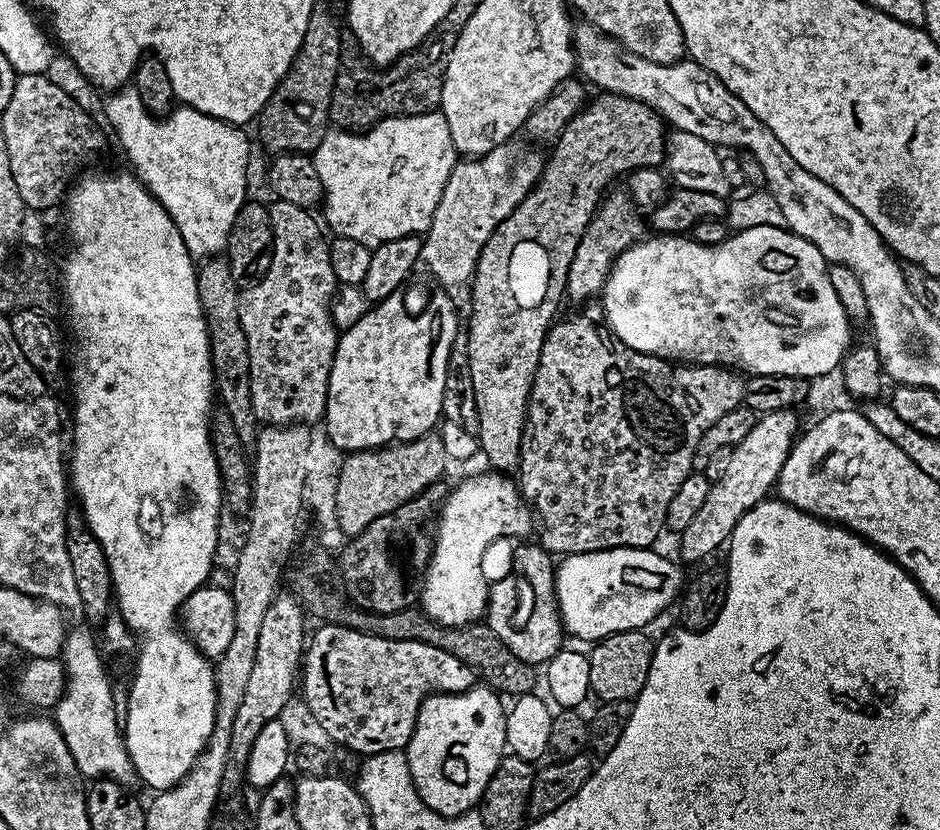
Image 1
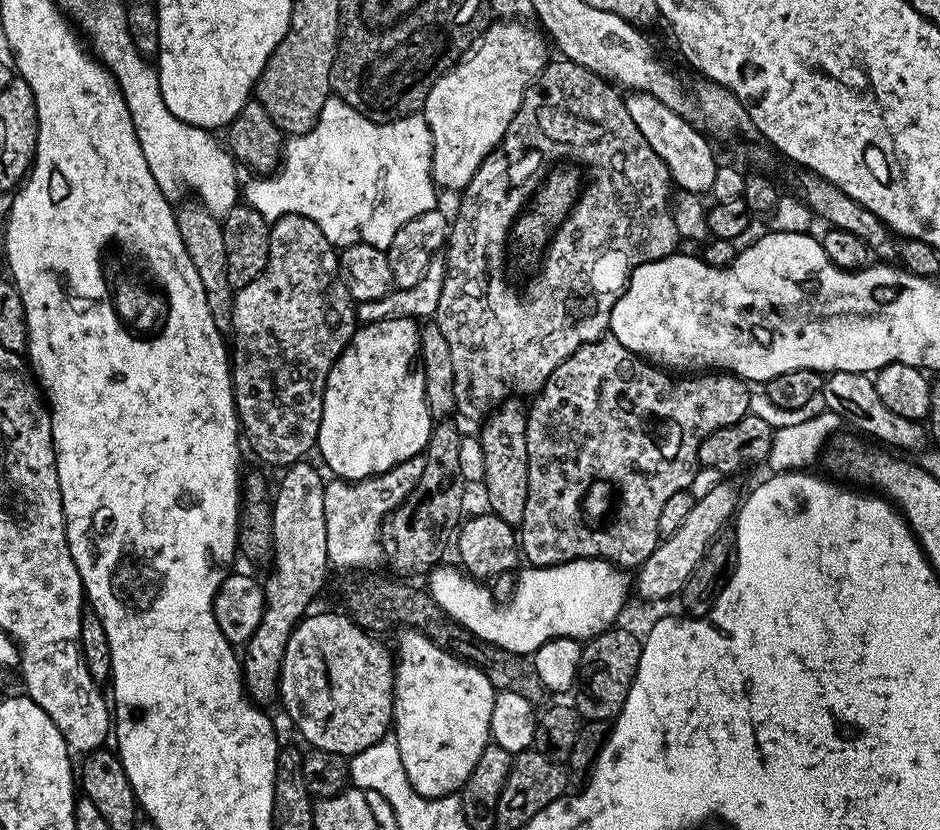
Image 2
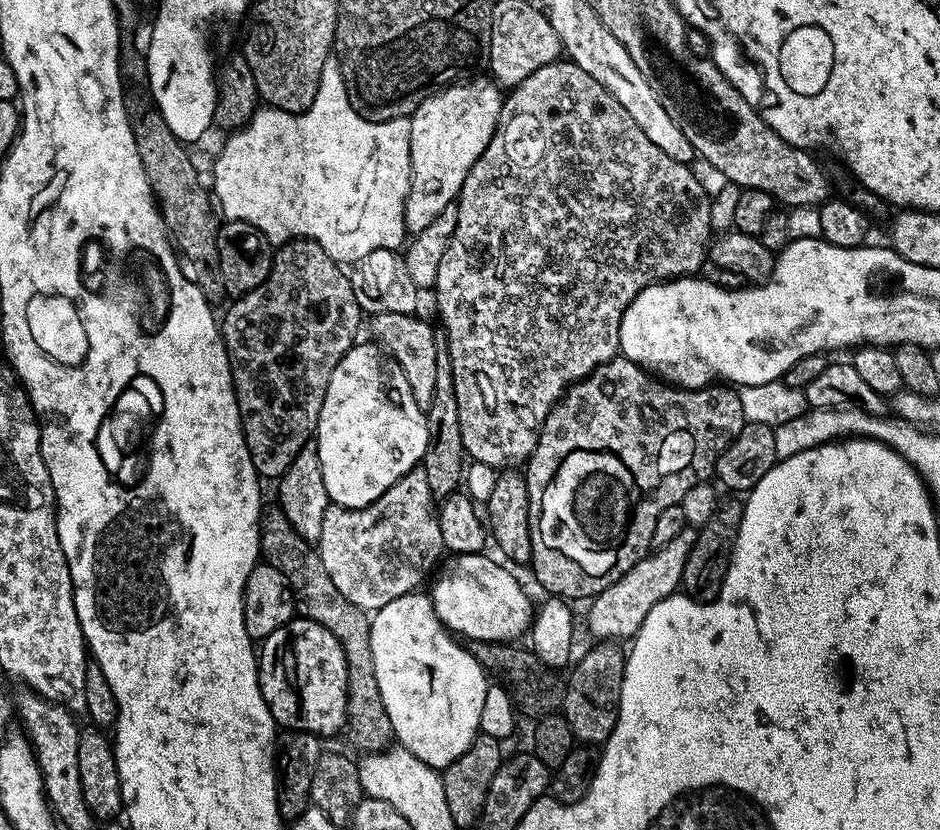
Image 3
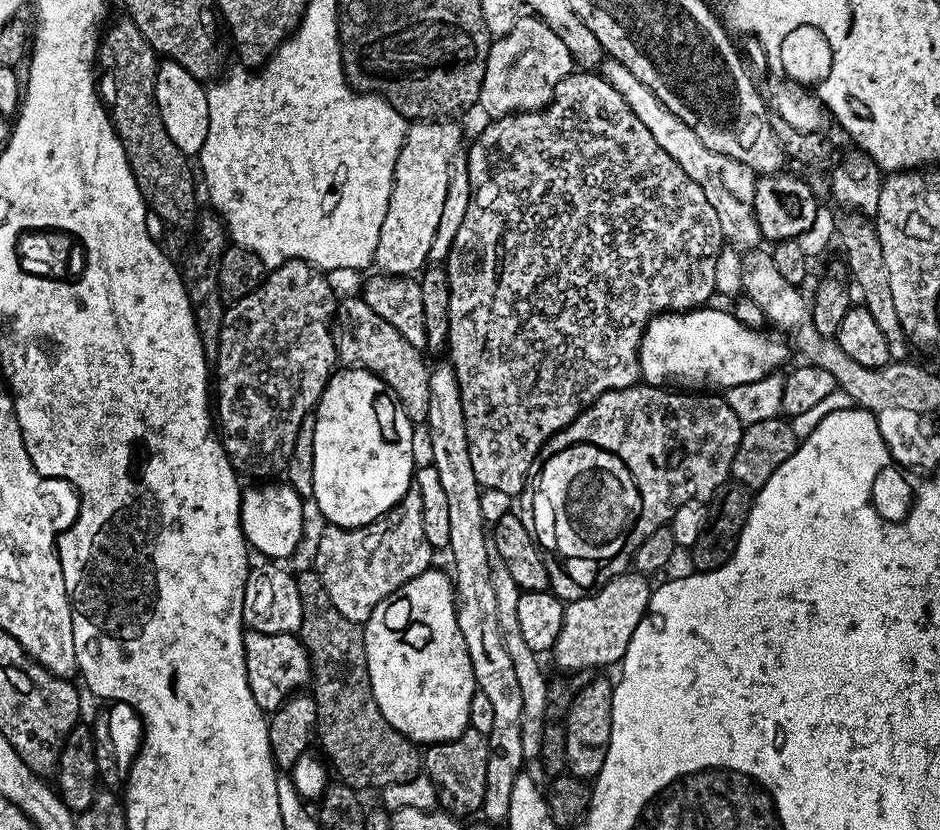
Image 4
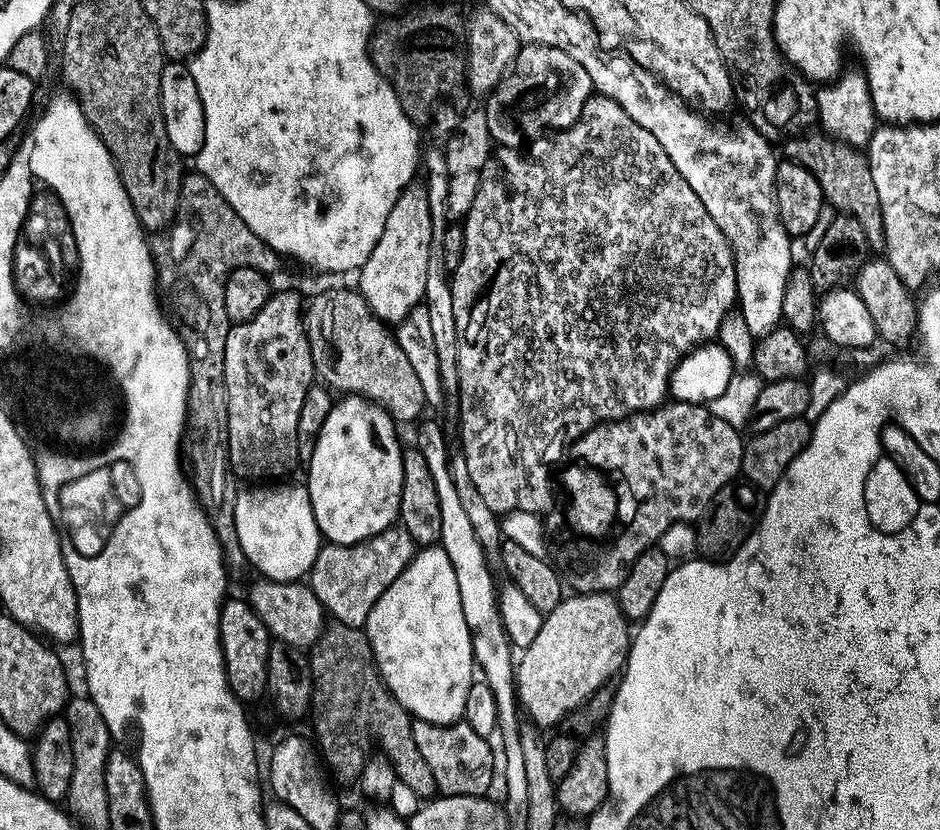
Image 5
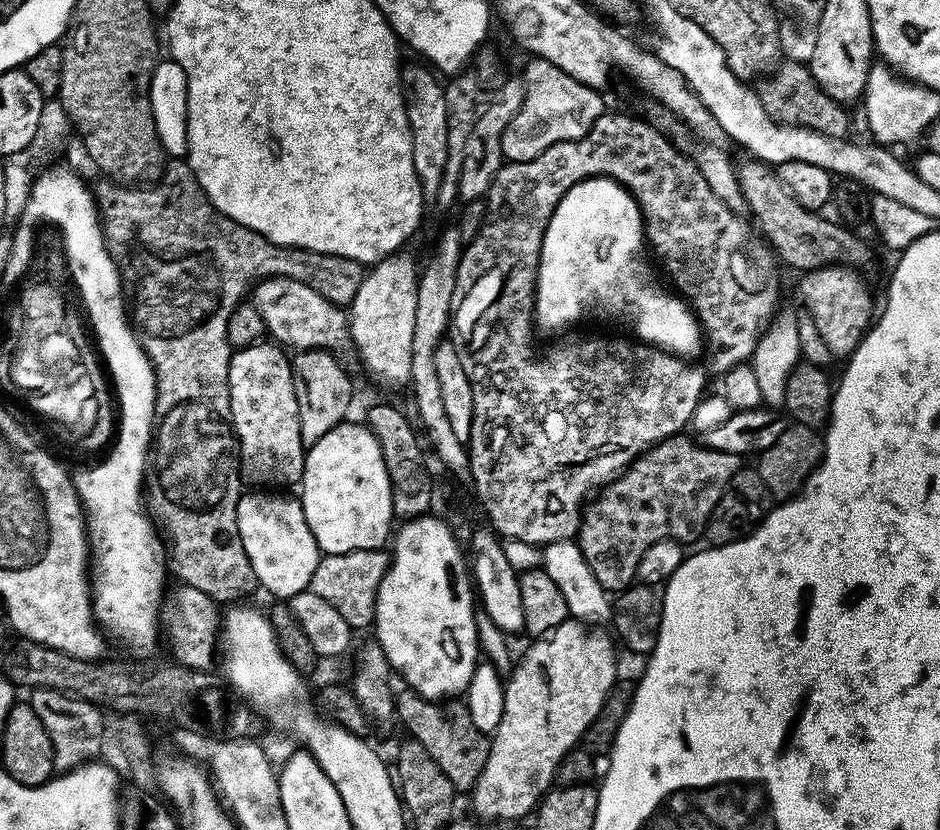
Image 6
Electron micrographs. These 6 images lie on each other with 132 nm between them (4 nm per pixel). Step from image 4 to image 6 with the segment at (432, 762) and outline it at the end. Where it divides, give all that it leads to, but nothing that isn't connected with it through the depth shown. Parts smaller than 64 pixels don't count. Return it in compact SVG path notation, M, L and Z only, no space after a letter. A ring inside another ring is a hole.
M411 690L397 691L396 720L408 731L407 735L413 740L426 746L430 758L438 762L438 767L446 778L450 778L457 790L470 790L478 782L482 774L482 766L486 766L488 757L489 733L478 730L474 726L474 718L470 718L467 703L452 698L447 702L428 700Z

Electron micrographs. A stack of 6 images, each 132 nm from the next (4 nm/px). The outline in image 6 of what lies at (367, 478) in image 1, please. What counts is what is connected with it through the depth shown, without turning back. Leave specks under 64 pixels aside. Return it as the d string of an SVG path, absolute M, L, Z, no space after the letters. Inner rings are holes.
M379 548L354 550L350 554L321 555L310 591L330 602L330 606L334 606L334 610L338 610L338 614L342 614L354 630L371 629L376 619L376 595L389 563L389 553Z

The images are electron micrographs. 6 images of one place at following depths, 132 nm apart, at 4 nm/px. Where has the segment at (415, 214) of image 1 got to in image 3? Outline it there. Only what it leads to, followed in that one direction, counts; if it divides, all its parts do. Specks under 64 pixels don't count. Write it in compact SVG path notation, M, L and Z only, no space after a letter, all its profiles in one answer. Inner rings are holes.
M330 58L322 66L316 97L306 111L283 112L260 106L243 128L235 129L229 136L232 137L220 148L220 157L212 164L210 183L224 220L241 220L254 226L273 246L289 240L313 240L341 266L351 266L366 258L370 250L399 249L405 243L404 200L410 190L410 119L406 116L393 120L362 118L348 97L339 60Z

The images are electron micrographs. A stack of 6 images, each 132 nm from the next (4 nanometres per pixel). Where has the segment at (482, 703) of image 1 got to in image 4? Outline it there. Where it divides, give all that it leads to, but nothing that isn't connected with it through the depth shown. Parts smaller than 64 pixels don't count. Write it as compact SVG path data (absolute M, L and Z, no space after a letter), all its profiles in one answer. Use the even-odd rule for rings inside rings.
M429 570L418 574L418 578L410 578L394 594L387 596L382 602L374 606L370 618L363 625L364 641L366 642L366 658L368 659L368 669L370 670L370 686L374 690L374 698L378 702L378 710L382 710L382 718L394 726L406 738L410 738L417 745L427 746L430 744L441 744L447 740L453 740L467 732L470 725L470 698L477 691L474 672L471 669L470 654L467 653L466 642L463 641L462 631L459 630L458 618L456 617L457 599L454 591L453 581L449 573Z

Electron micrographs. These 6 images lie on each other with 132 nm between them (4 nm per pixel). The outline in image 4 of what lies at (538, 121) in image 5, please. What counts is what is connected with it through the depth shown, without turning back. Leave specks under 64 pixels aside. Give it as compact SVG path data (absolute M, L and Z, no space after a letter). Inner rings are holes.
M524 14L504 36L491 41L486 58L486 74L482 82L479 111L488 115L489 121L517 112L538 112L551 105L556 87L571 76L574 61L566 42L535 14Z

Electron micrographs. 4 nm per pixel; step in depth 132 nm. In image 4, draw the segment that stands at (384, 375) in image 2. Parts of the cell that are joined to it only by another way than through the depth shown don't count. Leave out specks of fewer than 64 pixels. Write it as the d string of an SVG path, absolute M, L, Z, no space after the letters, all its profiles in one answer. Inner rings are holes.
M344 366L333 371L331 378L328 380L328 385L324 387L324 392L316 404L314 415L316 417L316 425L314 426L314 490L311 499L316 500L317 510L328 519L327 523L329 525L337 528L361 528L370 522L374 522L378 517L384 516L413 487L414 469L418 464L418 461L416 461L415 432L417 429L414 427L412 420L406 416L406 412L402 408L402 402L394 394L394 390L390 390L390 386L386 386L386 382L381 376L375 376L374 373L367 372L365 368Z

